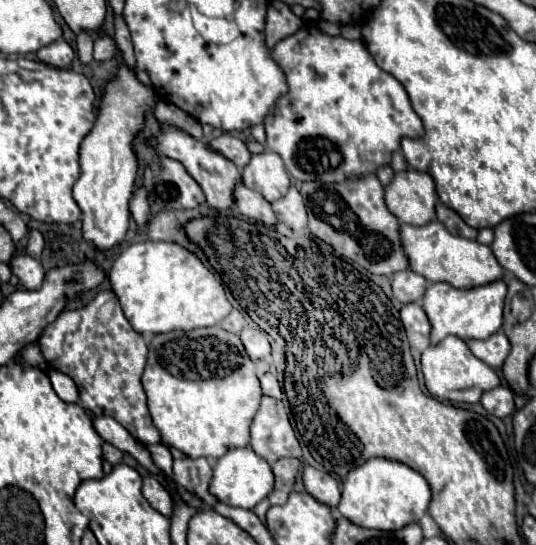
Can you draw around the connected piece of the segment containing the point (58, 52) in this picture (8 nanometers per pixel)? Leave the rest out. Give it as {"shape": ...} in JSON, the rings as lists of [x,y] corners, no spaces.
{"shape":[[[56,40],[52,42],[50,46],[44,46],[36,52],[38,60],[48,64],[48,66],[54,66],[54,68],[68,68],[72,58],[74,58],[74,50],[64,42],[64,40]]]}

